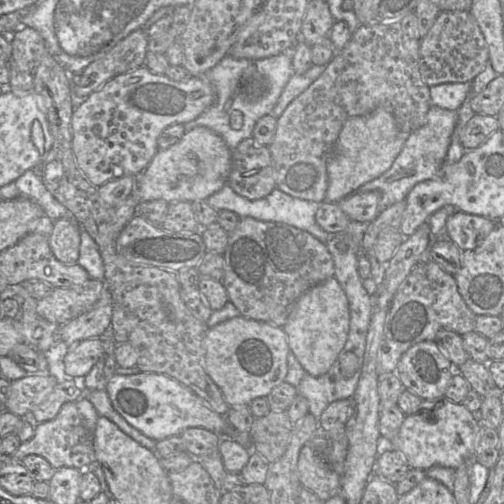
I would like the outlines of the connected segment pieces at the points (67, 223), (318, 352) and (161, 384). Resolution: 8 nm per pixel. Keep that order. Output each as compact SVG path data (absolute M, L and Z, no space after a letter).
M71 217L60 218L53 224L49 245L54 256L62 263L77 263L80 251L80 226Z
M333 276L304 292L291 307L282 327L289 350L305 372L319 377L328 372L343 349L349 332L349 304L347 297Z
M140 372L136 375L115 374L106 385L114 409L145 436L159 441L180 436L188 428L205 428L218 434L221 439L234 439L252 449L250 433L237 432L226 416L212 410L200 397L177 380L157 373Z

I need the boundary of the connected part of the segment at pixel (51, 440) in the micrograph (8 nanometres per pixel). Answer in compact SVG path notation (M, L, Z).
M85 396L66 402L53 419L36 423L33 436L22 442L10 457L21 462L25 456L36 454L44 457L54 469L71 467L83 471L96 461L94 439L99 416Z

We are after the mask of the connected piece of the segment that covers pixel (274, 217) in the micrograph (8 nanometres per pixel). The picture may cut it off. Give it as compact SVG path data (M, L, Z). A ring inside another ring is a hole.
M227 183L221 190L209 196L206 201L217 211L229 210L236 213L239 217L251 217L260 221L283 223L306 231L324 244L332 239L336 234L324 231L317 224L315 214L320 206L320 203L293 197L281 191L277 187L264 198L258 200L248 200L234 192Z

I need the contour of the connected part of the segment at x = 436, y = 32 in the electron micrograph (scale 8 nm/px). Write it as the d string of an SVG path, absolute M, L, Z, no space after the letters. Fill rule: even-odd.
M467 10L440 12L420 43L419 70L428 87L472 82L484 70L488 60L489 50L485 38L477 21Z

